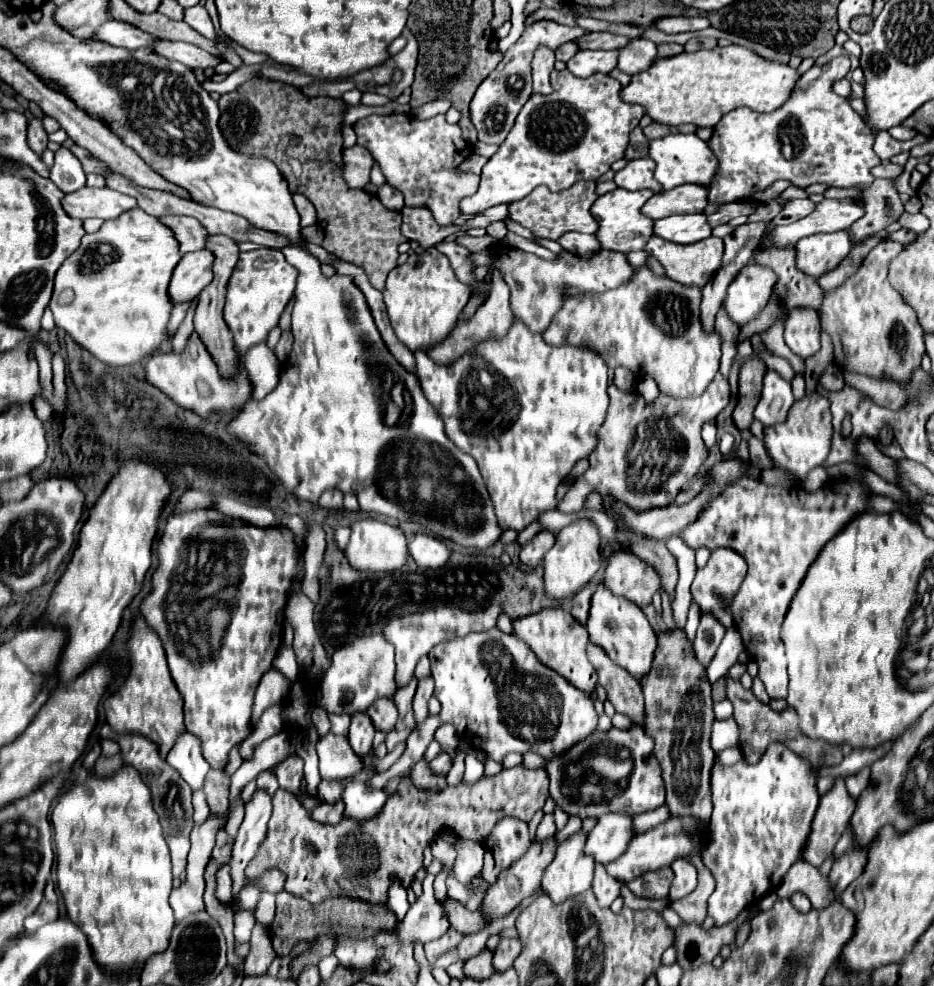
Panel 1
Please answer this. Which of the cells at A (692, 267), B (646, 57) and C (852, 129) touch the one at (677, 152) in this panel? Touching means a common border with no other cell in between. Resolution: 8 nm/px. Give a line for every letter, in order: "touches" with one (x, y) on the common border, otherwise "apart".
A: apart
B: apart
C: touches (716, 164)

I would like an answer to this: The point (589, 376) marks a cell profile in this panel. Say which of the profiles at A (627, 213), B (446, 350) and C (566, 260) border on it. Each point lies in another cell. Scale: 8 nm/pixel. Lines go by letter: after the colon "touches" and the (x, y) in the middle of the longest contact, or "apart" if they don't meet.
A: apart
B: touches (492, 338)
C: touches (526, 325)

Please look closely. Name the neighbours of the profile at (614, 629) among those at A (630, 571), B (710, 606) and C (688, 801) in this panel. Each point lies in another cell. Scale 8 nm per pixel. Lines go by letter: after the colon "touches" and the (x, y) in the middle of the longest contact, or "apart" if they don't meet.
A: touches (619, 596)
B: apart
C: touches (653, 659)

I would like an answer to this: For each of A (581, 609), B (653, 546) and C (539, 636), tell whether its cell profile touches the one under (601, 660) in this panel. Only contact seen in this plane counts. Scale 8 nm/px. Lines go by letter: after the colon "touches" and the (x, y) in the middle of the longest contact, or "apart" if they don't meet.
A: apart
B: apart
C: touches (589, 659)

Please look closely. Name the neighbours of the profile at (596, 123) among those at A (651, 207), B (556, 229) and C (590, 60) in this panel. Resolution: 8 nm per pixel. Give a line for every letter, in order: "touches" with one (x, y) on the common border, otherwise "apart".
A: apart
B: touches (550, 189)
C: touches (585, 77)

